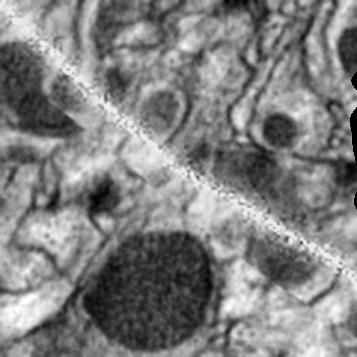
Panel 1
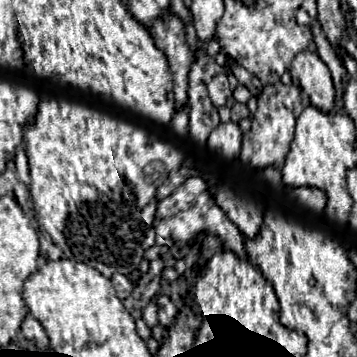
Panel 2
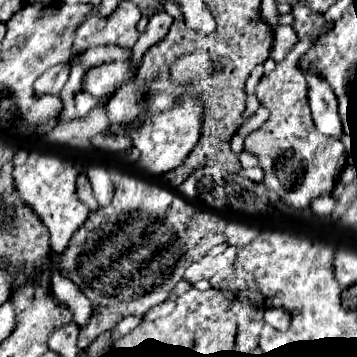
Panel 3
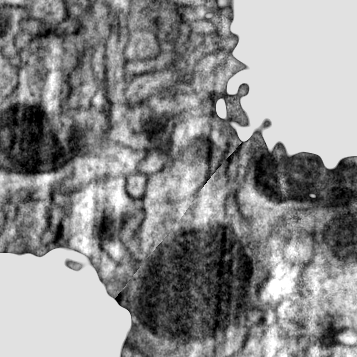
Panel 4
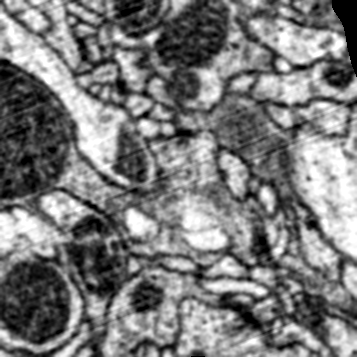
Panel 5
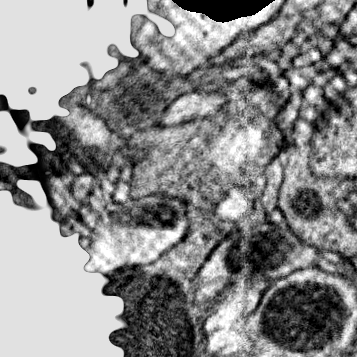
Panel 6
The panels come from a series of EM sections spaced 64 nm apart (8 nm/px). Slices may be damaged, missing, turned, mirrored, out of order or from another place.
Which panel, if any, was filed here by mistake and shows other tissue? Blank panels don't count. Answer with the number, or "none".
2

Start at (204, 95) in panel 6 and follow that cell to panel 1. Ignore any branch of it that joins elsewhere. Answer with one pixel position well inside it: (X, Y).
(141, 32)

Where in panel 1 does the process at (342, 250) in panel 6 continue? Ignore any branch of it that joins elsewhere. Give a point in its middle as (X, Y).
(291, 119)

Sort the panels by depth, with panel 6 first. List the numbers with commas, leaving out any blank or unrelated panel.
6, 5, 1, 4, 3

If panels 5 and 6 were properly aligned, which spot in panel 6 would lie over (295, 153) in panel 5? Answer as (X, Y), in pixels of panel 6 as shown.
(178, 44)

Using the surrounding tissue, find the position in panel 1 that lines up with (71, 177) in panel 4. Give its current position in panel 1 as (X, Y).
(75, 144)

